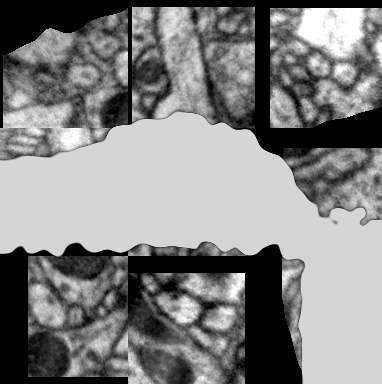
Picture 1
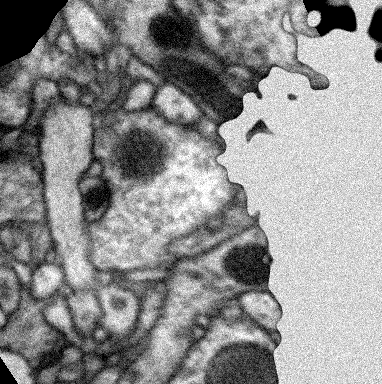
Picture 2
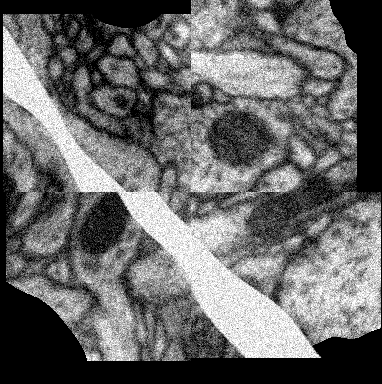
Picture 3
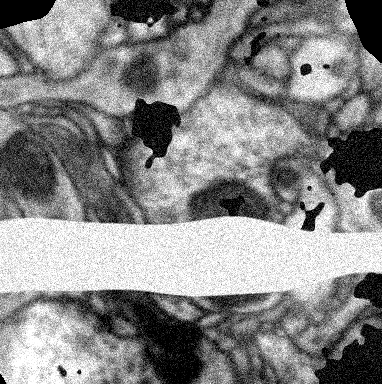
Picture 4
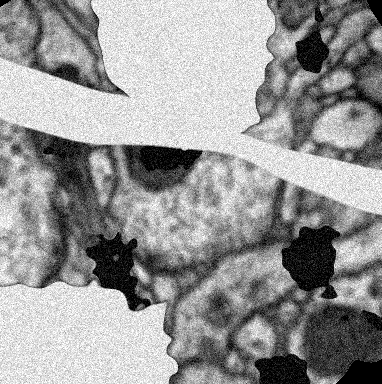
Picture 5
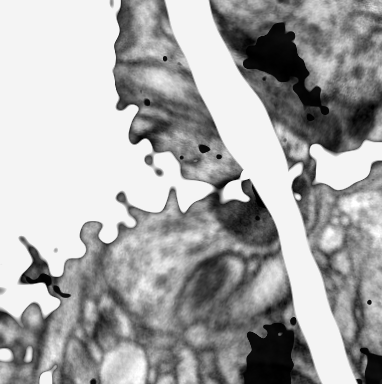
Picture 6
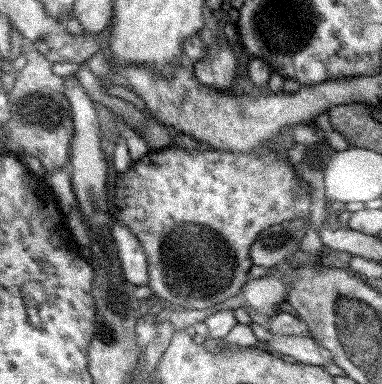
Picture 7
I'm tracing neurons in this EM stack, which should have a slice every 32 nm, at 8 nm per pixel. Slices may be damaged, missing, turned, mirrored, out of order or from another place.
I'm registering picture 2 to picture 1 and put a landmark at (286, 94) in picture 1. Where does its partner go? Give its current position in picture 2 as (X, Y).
(87, 51)

